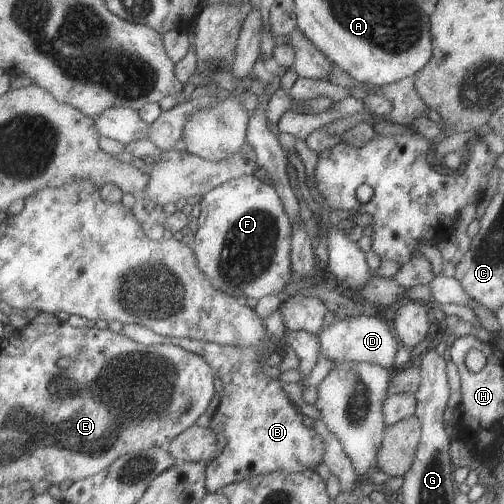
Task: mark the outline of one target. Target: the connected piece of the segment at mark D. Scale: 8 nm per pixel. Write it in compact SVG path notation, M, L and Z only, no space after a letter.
M359 315L347 320L337 320L325 327L319 333L322 356L340 362L373 363L384 366L390 370L395 369L395 354L400 347L395 330L389 327L383 316Z

